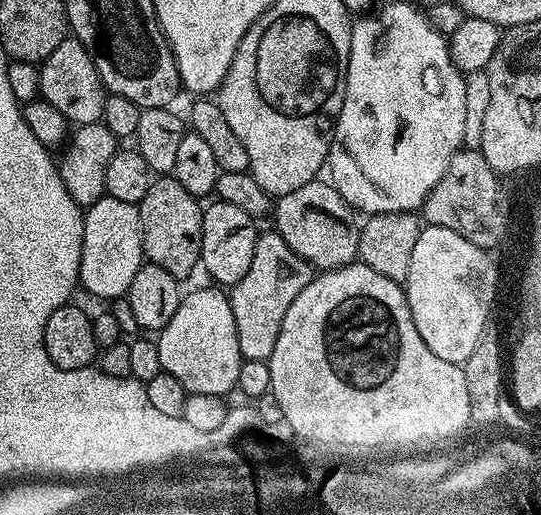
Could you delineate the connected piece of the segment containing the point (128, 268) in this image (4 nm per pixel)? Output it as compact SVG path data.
M110 196L99 197L95 203L87 206L84 215L84 238L82 239L82 259L80 260L79 284L84 285L88 293L96 297L115 299L123 297L128 292L130 283L134 283L134 275L138 275L141 265L145 264L142 235L140 234L140 211L130 203L122 203L122 199Z

